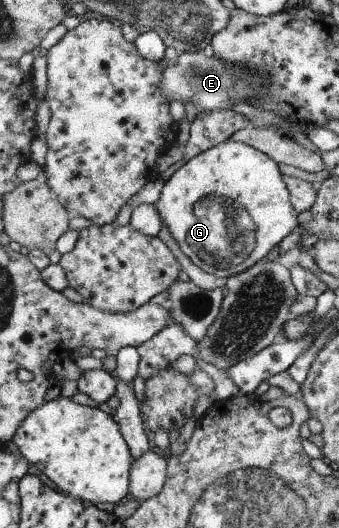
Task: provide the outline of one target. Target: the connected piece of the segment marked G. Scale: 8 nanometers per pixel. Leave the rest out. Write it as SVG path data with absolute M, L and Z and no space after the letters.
M228 139L208 151L198 153L172 175L162 187L160 198L154 205L163 223L170 229L178 247L194 265L207 273L226 280L252 267L298 229L298 213L290 205L286 181L270 156L264 155L250 144Z

